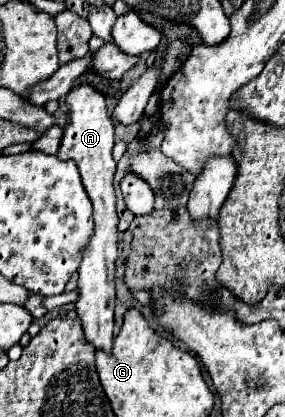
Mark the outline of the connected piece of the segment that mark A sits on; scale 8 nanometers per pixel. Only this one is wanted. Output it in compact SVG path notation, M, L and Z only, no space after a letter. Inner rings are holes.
M86 82L74 86L68 92L64 104L68 108L68 122L64 126L64 134L56 158L76 162L82 176L82 184L94 204L94 236L88 242L88 248L84 248L84 260L78 268L80 296L76 300L76 312L84 324L86 340L92 342L96 348L110 352L112 338L114 338L112 330L114 330L114 300L116 300L114 270L118 258L118 230L116 230L118 216L116 216L114 188L112 188L112 178L116 170L116 162L112 160L114 124L110 120L104 96Z

